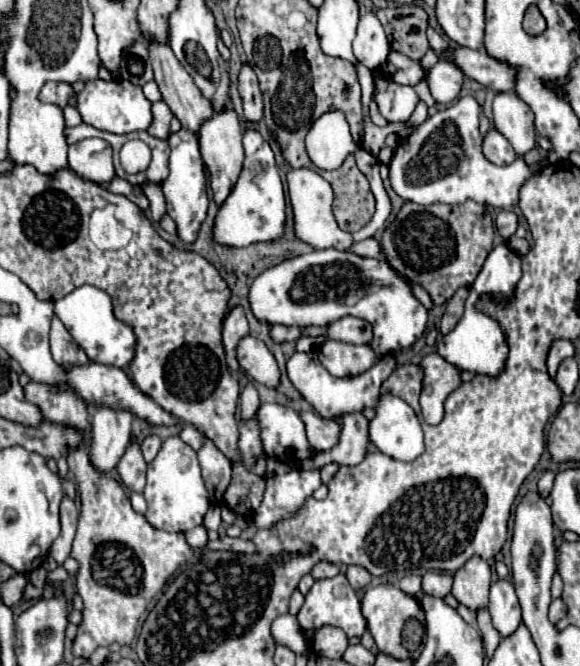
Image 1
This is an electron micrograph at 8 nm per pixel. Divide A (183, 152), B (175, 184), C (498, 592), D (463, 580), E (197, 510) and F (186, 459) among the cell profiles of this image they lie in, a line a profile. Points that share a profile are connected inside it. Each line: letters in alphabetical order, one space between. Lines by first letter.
A B
C
D
E F

